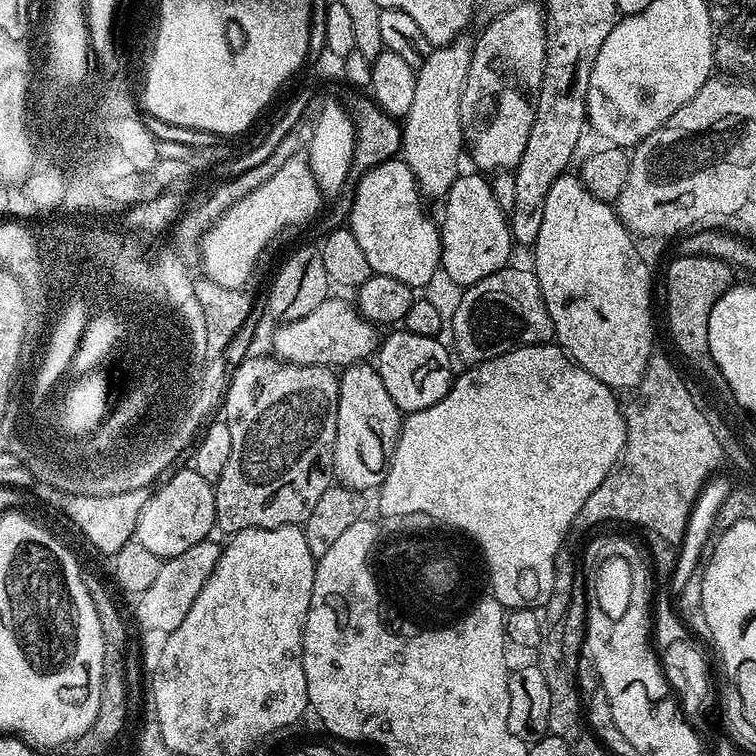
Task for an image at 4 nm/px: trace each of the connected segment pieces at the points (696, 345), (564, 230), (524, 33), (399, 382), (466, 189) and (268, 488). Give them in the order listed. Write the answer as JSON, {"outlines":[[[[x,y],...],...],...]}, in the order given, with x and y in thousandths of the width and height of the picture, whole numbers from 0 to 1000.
{"outlines":[[[[899,336],[885,343],[889,352],[888,369],[885,370],[885,392],[888,393],[889,438],[899,460],[905,462],[914,478],[933,491],[937,508],[947,511],[950,517],[960,509],[944,474],[939,468],[937,451],[937,433],[939,431],[939,410],[950,394],[962,381],[970,380],[971,354],[959,345],[944,340],[931,340],[925,336]]],[[[745,230],[738,234],[722,261],[722,270],[718,274],[717,299],[713,300],[712,312],[706,324],[709,333],[709,351],[706,358],[714,382],[717,384],[717,394],[722,399],[722,410],[728,415],[728,426],[730,427],[730,438],[733,440],[734,454],[739,455],[762,480],[770,483],[780,495],[786,495],[786,500],[791,500],[791,505],[796,505],[804,513],[811,516],[836,516],[840,515],[836,503],[841,503],[841,497],[847,497],[849,489],[856,489],[856,481],[852,476],[857,471],[857,365],[852,365],[852,352],[856,348],[847,339],[847,329],[837,308],[832,307],[825,296],[816,286],[813,274],[803,265],[792,265],[780,257],[780,251],[775,251],[775,246],[767,239],[766,231]]],[[[689,3],[685,8],[680,8],[675,13],[652,20],[647,26],[651,28],[642,34],[640,44],[632,50],[628,49],[624,60],[624,81],[622,82],[622,93],[616,98],[616,114],[611,119],[608,160],[611,161],[611,172],[614,173],[618,205],[624,205],[624,212],[636,222],[631,222],[636,229],[655,230],[657,228],[680,224],[687,210],[690,209],[692,198],[696,197],[696,185],[701,179],[702,163],[706,161],[709,131],[714,123],[714,110],[717,108],[717,98],[720,97],[722,45],[720,44],[720,12],[713,4],[698,5],[698,3]]],[[[533,437],[519,439],[504,448],[495,471],[497,493],[505,500],[516,526],[529,538],[530,546],[552,545],[574,537],[595,516],[601,501],[594,462],[582,456],[574,444],[542,442]]],[[[610,230],[595,246],[587,270],[587,287],[581,287],[582,352],[585,358],[610,378],[638,373],[673,348],[680,329],[673,287],[653,267],[653,251],[639,231]]],[[[335,470],[319,481],[311,484],[300,504],[300,517],[294,530],[294,554],[302,561],[304,569],[304,606],[299,616],[294,616],[294,627],[283,636],[283,669],[286,671],[286,698],[296,702],[296,706],[319,704],[327,698],[366,698],[368,696],[384,696],[390,693],[401,696],[405,685],[410,685],[410,675],[415,675],[421,659],[431,653],[434,646],[442,640],[442,579],[444,578],[444,554],[447,553],[447,511],[450,504],[446,493],[438,485],[427,481],[405,484],[403,481],[377,481],[369,475],[353,476],[349,471]]]]}

